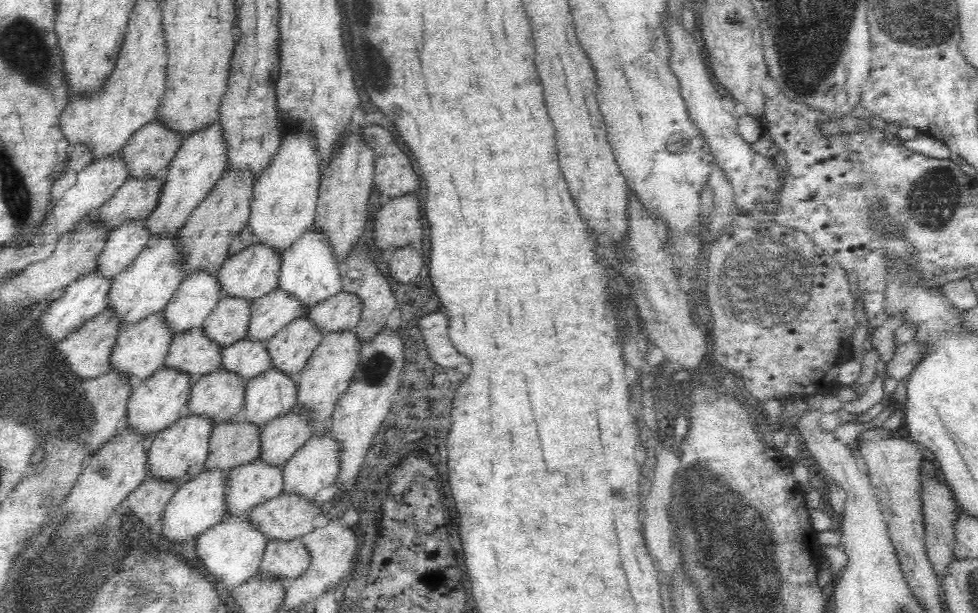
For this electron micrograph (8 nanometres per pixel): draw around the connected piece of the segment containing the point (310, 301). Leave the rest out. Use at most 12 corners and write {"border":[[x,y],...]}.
{"border":[[314,227],[281,254],[278,289],[308,310],[340,294],[330,241]]}

